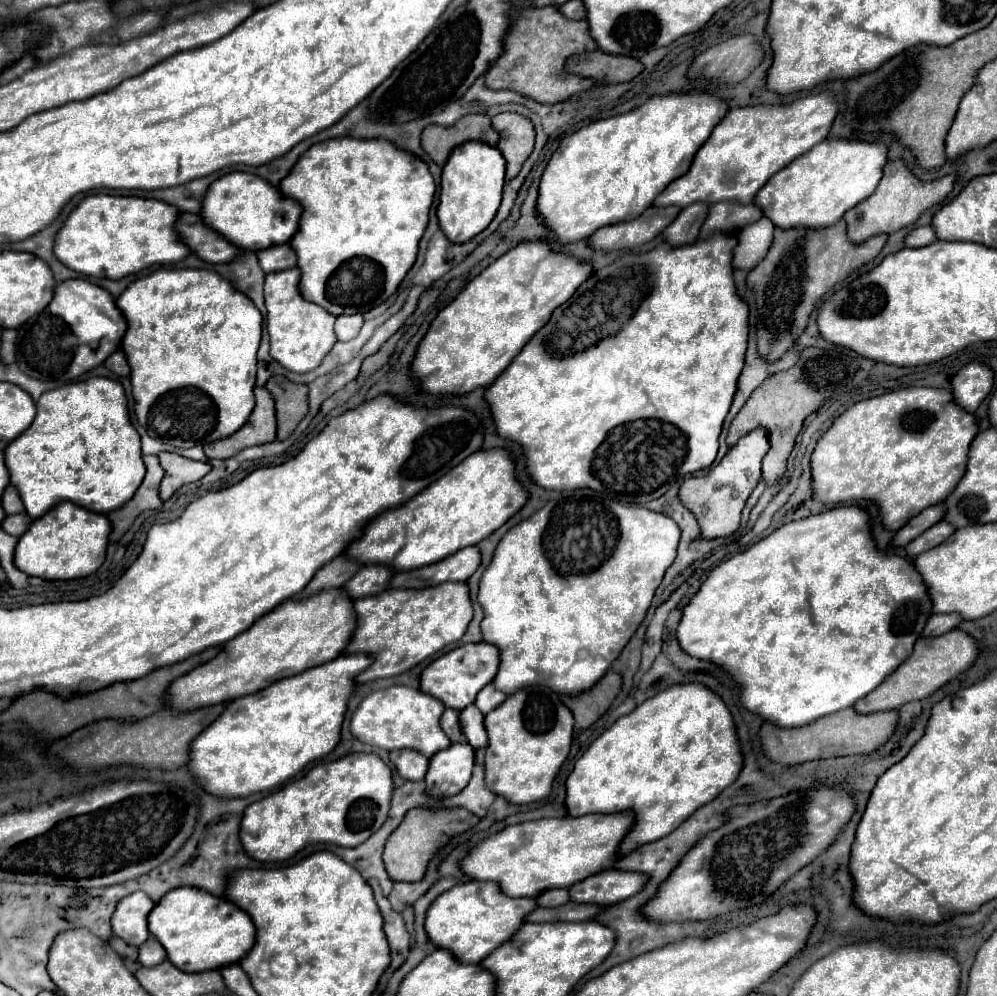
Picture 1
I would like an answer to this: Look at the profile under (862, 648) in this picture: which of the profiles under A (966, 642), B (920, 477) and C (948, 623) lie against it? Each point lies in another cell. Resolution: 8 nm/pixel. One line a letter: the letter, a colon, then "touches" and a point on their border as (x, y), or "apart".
A: touches (889, 674)
B: touches (844, 504)
C: touches (924, 625)

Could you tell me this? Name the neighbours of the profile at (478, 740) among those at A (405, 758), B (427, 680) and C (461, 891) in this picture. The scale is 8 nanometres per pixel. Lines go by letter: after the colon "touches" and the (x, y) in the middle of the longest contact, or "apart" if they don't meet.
A: apart
B: touches (466, 705)
C: apart

